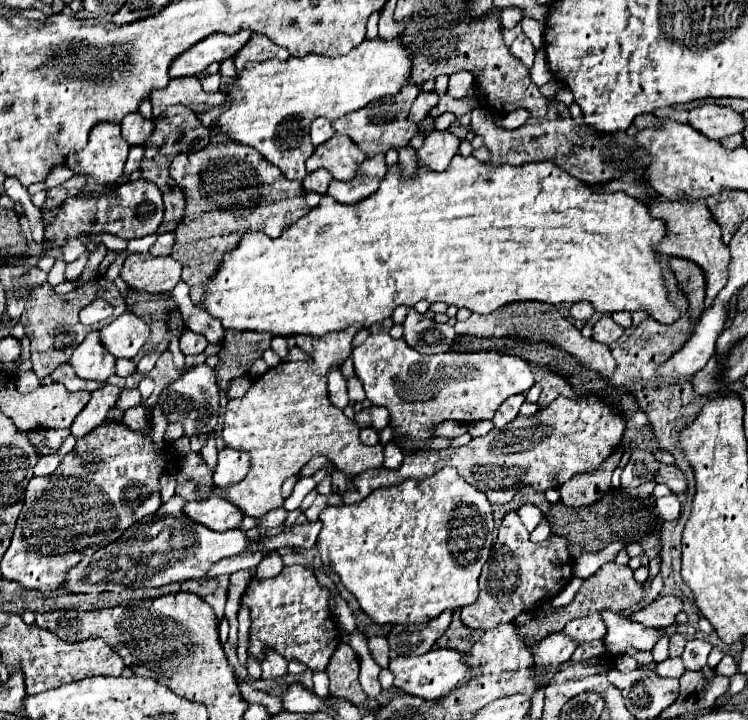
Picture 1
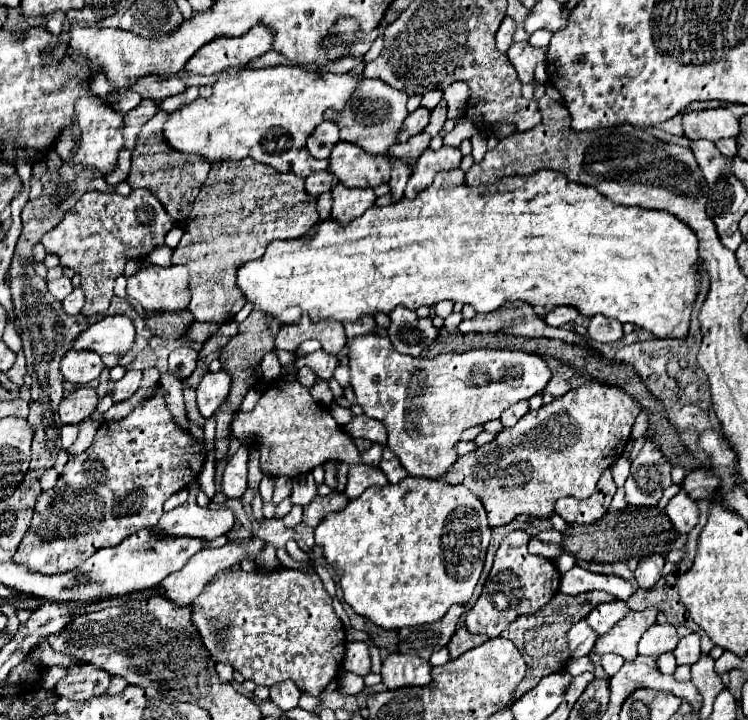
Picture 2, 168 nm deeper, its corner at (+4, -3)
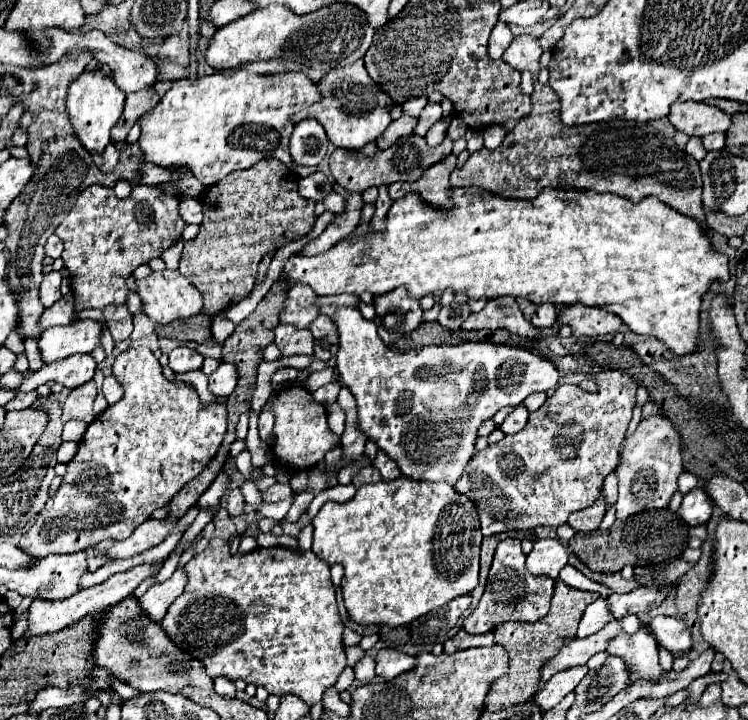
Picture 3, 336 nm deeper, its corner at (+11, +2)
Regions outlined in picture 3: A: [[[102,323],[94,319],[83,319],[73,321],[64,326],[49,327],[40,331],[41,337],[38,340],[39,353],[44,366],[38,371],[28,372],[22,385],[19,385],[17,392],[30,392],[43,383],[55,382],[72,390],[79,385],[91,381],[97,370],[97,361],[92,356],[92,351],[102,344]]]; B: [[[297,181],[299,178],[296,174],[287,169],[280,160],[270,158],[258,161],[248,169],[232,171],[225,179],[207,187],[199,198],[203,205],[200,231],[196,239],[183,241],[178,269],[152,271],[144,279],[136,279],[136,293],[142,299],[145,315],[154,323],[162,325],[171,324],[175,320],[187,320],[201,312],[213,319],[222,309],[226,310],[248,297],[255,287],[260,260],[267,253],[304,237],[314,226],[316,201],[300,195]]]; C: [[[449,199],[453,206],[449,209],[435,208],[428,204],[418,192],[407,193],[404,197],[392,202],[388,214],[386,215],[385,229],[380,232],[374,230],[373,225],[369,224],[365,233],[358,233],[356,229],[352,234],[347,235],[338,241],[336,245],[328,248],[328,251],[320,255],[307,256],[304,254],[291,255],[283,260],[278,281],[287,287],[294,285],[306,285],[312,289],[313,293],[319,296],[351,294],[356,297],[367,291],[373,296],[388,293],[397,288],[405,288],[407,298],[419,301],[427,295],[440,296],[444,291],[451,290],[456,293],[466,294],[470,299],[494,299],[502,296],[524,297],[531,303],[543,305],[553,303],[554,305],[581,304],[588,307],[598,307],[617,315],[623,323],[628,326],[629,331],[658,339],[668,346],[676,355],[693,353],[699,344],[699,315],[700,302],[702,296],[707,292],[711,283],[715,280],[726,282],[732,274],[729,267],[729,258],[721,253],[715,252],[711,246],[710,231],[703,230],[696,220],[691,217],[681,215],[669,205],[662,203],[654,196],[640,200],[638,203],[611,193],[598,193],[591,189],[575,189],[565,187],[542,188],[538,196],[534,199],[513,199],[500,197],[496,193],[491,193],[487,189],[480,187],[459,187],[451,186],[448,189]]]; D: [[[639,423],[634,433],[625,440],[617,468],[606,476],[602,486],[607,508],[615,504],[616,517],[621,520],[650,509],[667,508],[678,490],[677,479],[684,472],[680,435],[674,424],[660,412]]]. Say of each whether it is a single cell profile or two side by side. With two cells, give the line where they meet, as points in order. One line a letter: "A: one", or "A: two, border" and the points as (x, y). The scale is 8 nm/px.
A: two, border (91, 354), (70, 354), (56, 360), (44, 362)
B: two, border (176, 269), (188, 279), (201, 296), (203, 311)
C: one
D: two, border (616, 470), (618, 494), (614, 501), (615, 503)

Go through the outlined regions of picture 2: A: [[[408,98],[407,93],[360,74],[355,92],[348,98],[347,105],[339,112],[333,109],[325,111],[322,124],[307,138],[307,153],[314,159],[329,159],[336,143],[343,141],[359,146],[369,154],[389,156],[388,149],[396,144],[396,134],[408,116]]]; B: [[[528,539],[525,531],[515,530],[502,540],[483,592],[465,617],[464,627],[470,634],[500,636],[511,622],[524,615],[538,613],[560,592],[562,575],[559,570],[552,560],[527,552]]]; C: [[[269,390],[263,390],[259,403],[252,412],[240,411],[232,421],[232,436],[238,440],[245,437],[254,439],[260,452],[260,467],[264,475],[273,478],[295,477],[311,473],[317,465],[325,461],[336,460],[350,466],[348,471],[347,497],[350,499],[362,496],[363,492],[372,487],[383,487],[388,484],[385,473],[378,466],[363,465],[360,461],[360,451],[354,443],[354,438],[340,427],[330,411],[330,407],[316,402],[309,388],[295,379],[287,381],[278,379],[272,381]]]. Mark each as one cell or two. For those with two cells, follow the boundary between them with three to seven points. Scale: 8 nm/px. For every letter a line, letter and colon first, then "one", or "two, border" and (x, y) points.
A: two, border (323, 119), (329, 119), (337, 126), (340, 140)
B: one
C: one

